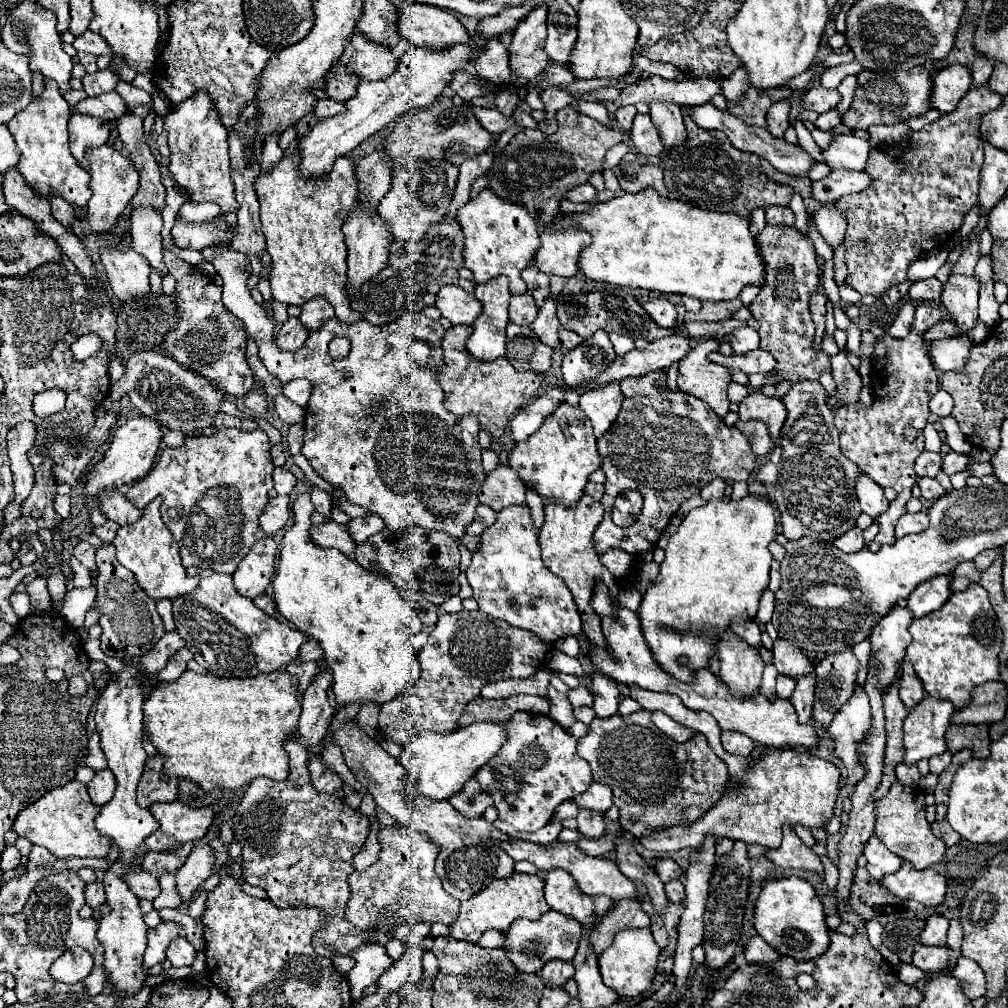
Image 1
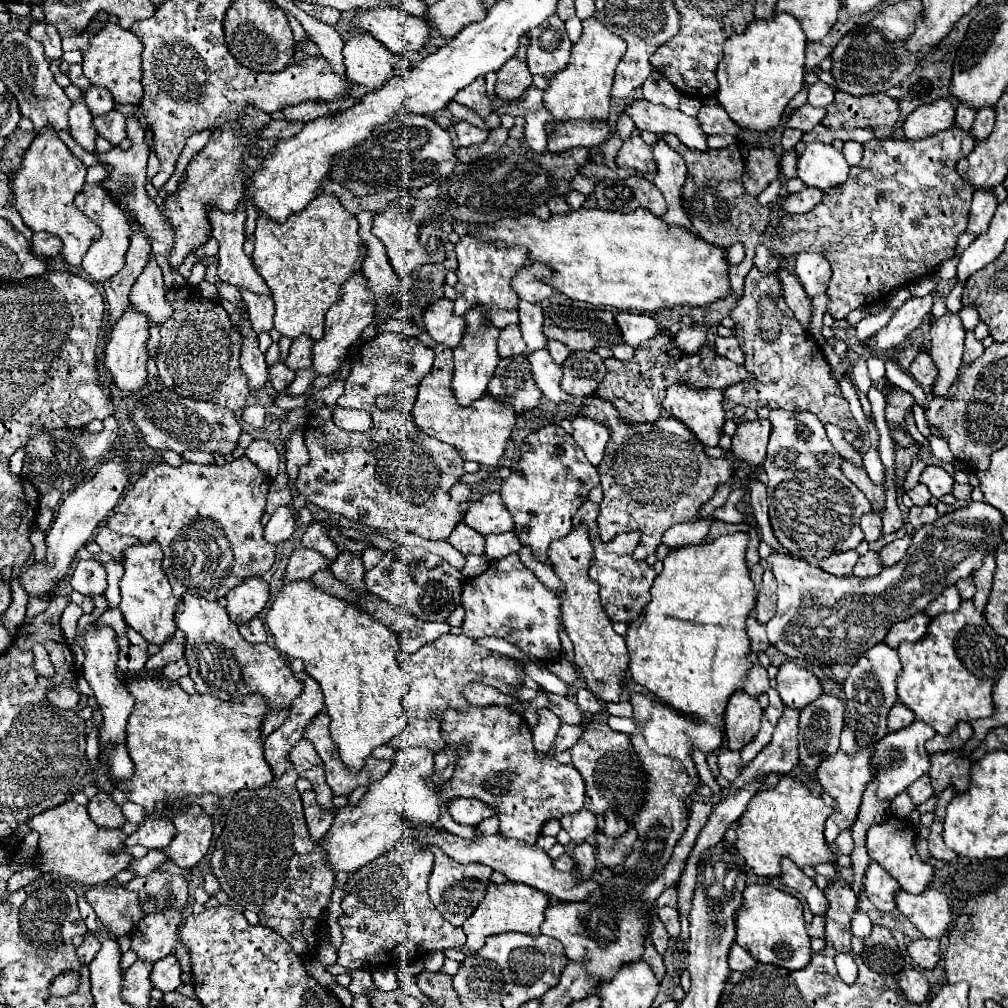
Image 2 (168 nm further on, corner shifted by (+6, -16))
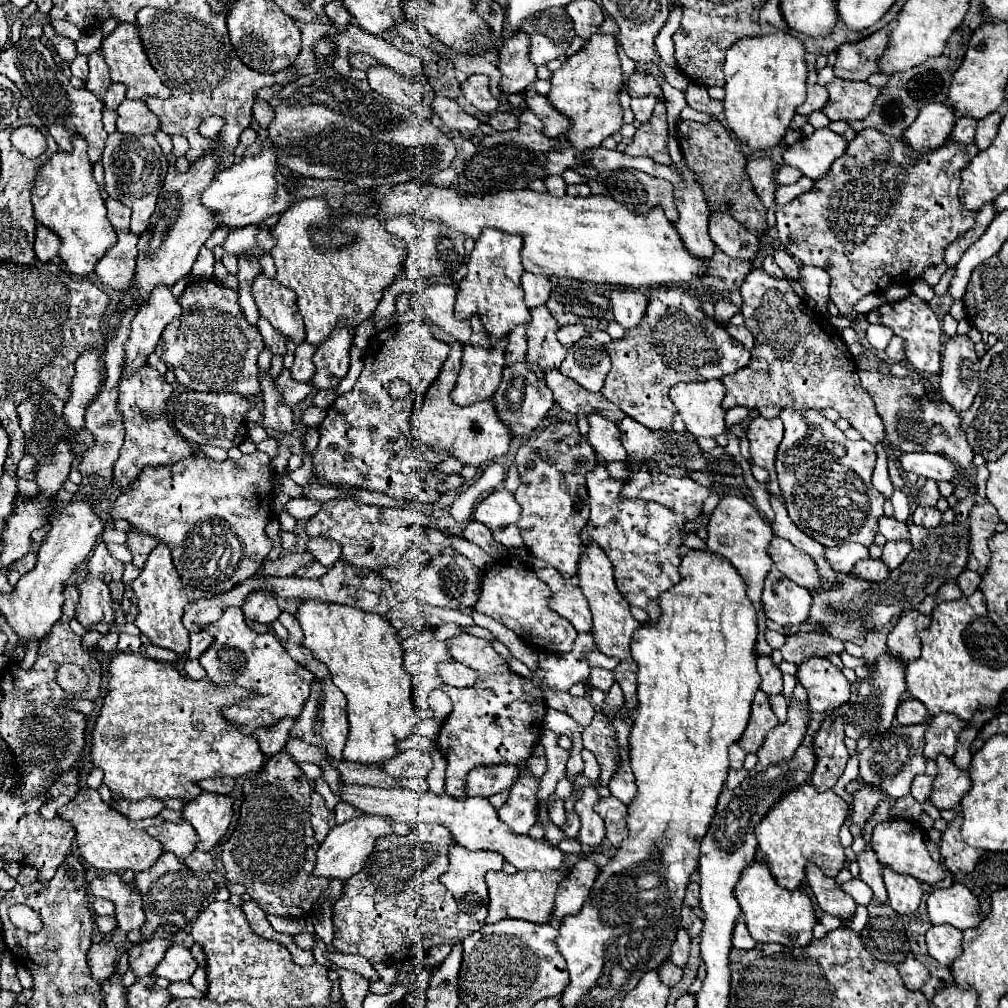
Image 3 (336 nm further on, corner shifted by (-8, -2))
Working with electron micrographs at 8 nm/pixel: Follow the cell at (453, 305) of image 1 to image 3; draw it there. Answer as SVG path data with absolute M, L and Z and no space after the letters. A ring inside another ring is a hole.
M430 284L426 290L410 298L410 308L414 312L424 312L432 324L454 336L458 342L466 344L470 338L470 322L460 322L454 318L456 292L458 290L452 286Z

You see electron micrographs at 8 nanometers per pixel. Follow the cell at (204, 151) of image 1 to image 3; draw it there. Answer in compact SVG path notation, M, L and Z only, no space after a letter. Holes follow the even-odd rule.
M260 274L252 284L252 296L260 314L294 346L306 340L304 320L296 308L296 294L284 288L278 280Z

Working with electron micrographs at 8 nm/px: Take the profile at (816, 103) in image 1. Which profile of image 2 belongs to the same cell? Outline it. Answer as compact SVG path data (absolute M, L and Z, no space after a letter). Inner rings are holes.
M804 104L804 106L800 106L798 110L792 112L786 126L788 128L798 128L802 132L810 132L814 126L822 124L824 114L826 114L826 108L814 108L810 104Z

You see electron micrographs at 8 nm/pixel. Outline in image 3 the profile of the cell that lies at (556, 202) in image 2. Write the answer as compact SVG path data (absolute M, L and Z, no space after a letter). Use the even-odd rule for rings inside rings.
M546 176L544 184L552 196L564 196L566 194L566 184L564 184L562 176Z

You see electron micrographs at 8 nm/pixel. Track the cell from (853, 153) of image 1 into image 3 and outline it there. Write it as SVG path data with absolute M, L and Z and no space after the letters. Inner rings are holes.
M818 128L814 134L804 136L796 144L788 146L788 150L782 154L782 160L786 166L792 166L800 170L804 176L818 180L830 164L840 158L840 154L846 150L846 140L838 134L834 134L828 128Z

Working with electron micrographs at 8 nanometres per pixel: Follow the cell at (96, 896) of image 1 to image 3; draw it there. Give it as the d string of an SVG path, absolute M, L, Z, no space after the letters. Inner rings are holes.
M112 940L96 942L88 950L90 974L98 984L104 984L116 970L116 946Z

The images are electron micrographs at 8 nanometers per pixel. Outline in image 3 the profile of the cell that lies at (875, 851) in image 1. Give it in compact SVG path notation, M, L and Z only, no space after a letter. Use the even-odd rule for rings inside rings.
M882 870L884 876L884 886L888 890L890 906L898 914L914 914L918 910L920 898L922 898L922 886L916 878L904 876L904 874L894 874L890 870Z

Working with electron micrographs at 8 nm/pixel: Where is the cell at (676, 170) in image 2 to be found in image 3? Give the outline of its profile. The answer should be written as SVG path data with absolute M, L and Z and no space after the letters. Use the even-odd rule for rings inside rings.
M682 168L684 188L676 190L676 206L680 212L676 230L684 242L684 248L700 260L710 260L714 256L714 242L708 236L708 204L704 200L704 192L700 182L696 182L694 174L688 168Z

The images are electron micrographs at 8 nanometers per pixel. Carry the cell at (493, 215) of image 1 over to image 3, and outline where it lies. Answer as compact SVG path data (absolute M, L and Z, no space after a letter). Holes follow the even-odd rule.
M484 230L476 240L476 246L468 260L468 274L458 286L456 298L456 312L454 316L460 320L470 320L474 314L480 316L486 332L490 336L490 346L502 340L506 334L512 332L518 324L530 322L530 310L522 298L522 264L520 264L520 250L522 250L522 236L512 236L498 230Z

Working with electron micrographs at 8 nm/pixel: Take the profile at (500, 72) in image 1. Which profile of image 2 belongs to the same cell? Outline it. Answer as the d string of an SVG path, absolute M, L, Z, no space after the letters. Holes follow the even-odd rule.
M476 78L470 86L462 88L456 96L454 96L456 102L472 108L480 118L486 118L490 112L492 112L492 102L490 98L486 96L486 82L484 78Z

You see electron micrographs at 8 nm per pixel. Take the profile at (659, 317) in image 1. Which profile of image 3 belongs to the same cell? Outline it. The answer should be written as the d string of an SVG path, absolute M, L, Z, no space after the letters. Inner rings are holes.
M606 290L604 296L610 302L614 320L622 328L634 328L644 318L646 312L646 294L640 290Z

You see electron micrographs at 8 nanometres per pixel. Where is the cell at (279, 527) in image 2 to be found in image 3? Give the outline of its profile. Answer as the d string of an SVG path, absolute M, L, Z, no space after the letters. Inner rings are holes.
M294 498L288 502L288 514L292 514L296 520L308 520L320 510L322 502L314 502L308 498Z

